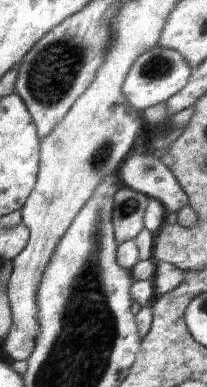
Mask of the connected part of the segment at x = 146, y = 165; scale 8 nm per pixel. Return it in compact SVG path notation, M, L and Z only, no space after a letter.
M134 153L120 169L124 186L156 199L167 213L188 207L188 197L157 154Z

